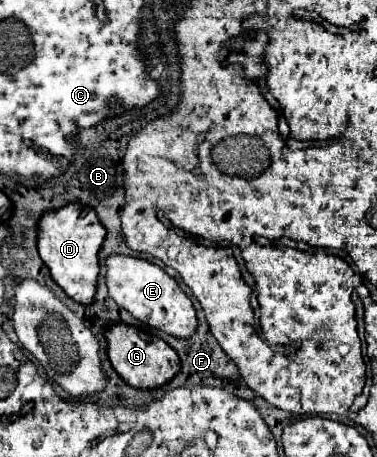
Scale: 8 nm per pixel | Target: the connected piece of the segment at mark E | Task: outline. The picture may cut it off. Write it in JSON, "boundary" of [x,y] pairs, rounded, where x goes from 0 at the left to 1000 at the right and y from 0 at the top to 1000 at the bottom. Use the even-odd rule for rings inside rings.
{"boundary":[[[289,560],[284,630],[289,630],[289,648],[321,674],[332,674],[342,687],[353,687],[379,709],[395,709],[401,718],[416,718],[464,740],[507,740],[523,722],[517,674],[496,652],[496,643],[443,595],[432,595],[422,582],[390,569],[353,565],[353,560]]]}

